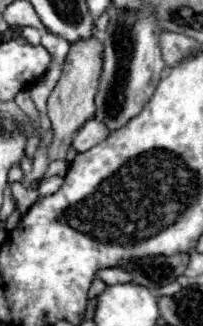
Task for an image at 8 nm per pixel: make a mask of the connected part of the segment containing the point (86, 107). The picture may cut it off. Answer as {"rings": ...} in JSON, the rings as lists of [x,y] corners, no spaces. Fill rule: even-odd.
{"rings":[[[90,38],[70,46],[66,64],[62,68],[62,76],[48,98],[48,118],[52,122],[52,142],[46,148],[50,160],[66,160],[68,146],[72,142],[72,134],[90,118],[94,116],[94,96],[98,88],[98,78],[102,72],[102,58],[100,58],[100,40]]]}

